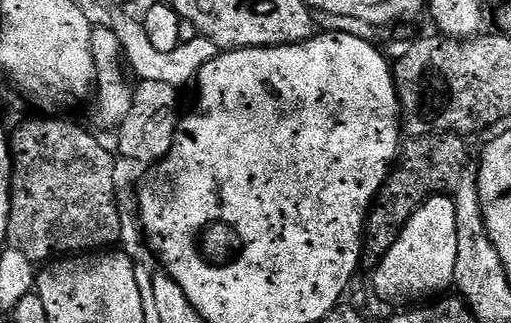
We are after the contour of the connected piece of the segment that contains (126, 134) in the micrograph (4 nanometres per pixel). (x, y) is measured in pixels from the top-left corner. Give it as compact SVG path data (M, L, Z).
M143 80L133 89L128 114L116 129L118 135L116 152L121 159L123 156L126 160L135 160L138 164L153 166L170 153L180 119L178 96L180 96L179 89L163 82Z

